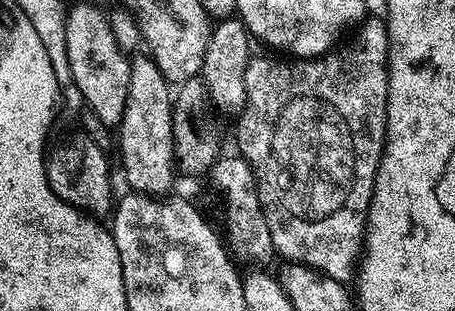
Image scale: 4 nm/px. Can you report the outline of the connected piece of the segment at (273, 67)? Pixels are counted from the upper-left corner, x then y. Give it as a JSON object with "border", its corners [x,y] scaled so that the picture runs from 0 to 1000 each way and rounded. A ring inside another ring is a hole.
{"border":[[[809,55],[787,87],[789,113],[780,122],[780,148],[756,167],[754,186],[743,186],[736,167],[716,170],[705,193],[626,193],[611,199],[604,186],[554,183],[538,219],[538,296],[543,299],[543,341],[532,367],[523,370],[525,408],[516,418],[516,444],[525,453],[523,492],[552,534],[560,556],[560,592],[569,605],[574,669],[582,682],[582,720],[591,720],[591,759],[600,759],[607,820],[618,833],[633,830],[633,846],[651,855],[675,855],[714,894],[763,913],[782,891],[785,859],[793,842],[793,820],[802,801],[807,759],[807,685],[820,643],[820,605],[833,518],[842,498],[842,466],[851,460],[851,158],[859,132],[851,122],[851,74],[840,55]]]}

